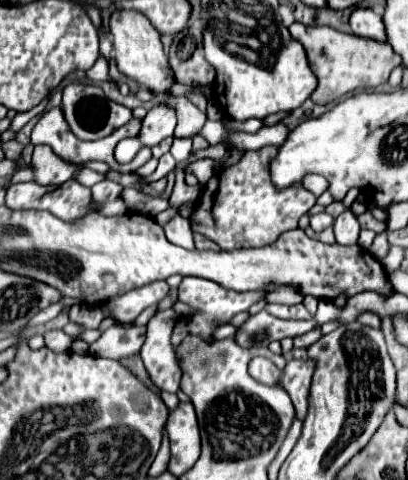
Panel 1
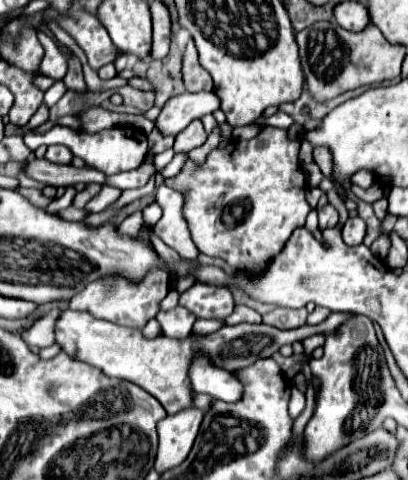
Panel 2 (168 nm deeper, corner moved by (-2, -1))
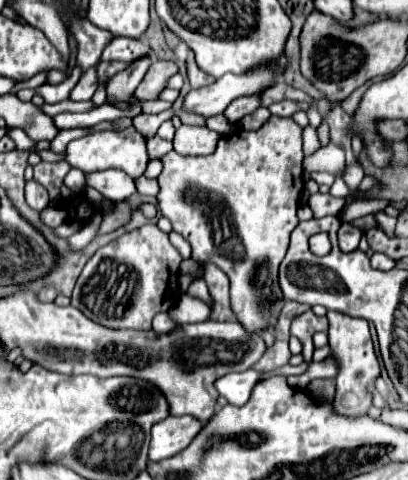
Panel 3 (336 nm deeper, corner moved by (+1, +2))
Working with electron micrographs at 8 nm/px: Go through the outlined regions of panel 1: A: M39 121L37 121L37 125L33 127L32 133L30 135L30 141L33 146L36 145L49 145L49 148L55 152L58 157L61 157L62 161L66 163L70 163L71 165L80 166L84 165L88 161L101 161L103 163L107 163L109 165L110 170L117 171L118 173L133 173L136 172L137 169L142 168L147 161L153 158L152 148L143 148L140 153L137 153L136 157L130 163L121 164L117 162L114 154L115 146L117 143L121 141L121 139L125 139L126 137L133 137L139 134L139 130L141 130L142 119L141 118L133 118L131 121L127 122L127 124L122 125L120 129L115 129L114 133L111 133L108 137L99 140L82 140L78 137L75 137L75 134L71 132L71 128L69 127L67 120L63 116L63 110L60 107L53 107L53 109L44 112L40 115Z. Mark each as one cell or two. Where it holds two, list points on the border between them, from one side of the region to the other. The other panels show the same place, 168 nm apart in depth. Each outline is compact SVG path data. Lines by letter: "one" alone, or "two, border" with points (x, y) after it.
A: one

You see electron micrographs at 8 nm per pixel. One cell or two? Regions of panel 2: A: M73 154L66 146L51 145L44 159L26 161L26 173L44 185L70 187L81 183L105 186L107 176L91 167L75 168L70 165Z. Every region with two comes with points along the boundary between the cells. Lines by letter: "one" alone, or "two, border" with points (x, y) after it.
A: two, border (43, 159), (56, 163), (69, 165)

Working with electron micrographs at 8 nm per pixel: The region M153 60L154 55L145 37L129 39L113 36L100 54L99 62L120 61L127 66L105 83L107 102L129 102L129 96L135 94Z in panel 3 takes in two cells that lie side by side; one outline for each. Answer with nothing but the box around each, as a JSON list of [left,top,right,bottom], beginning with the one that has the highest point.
[[99,36,151,63],[105,55,154,102]]

